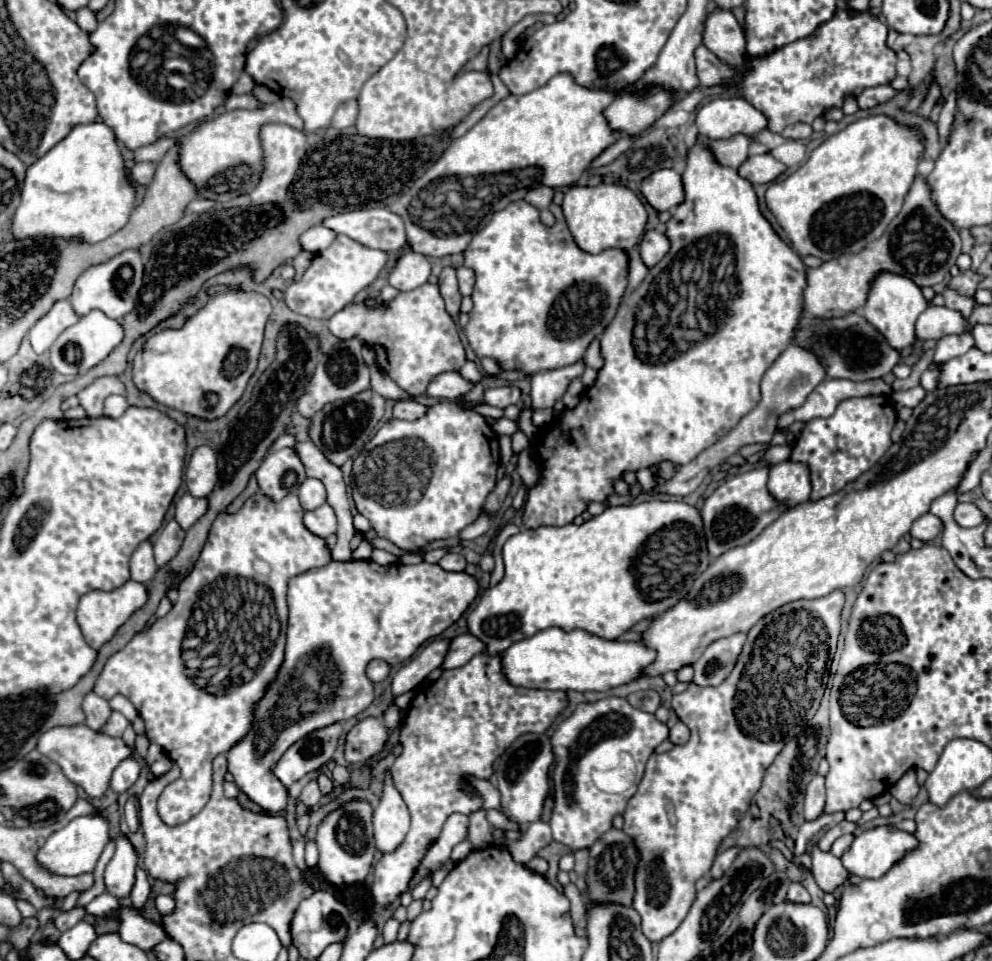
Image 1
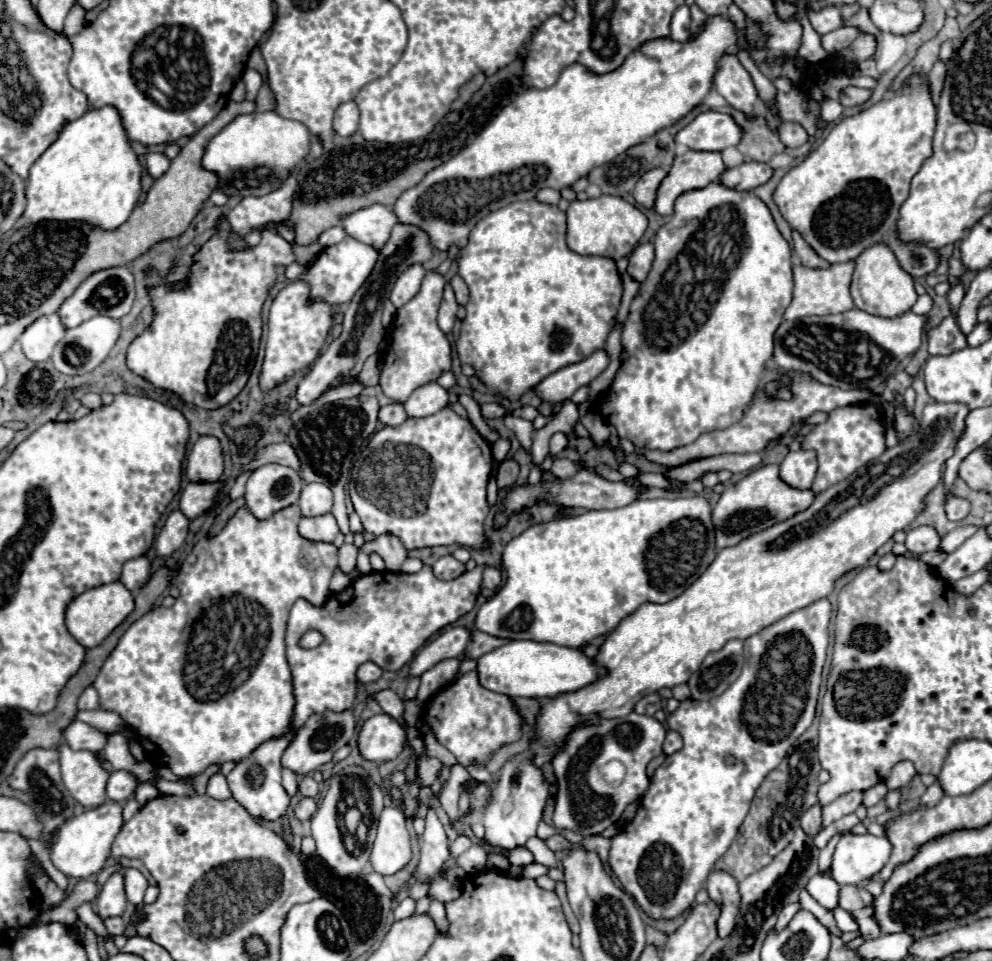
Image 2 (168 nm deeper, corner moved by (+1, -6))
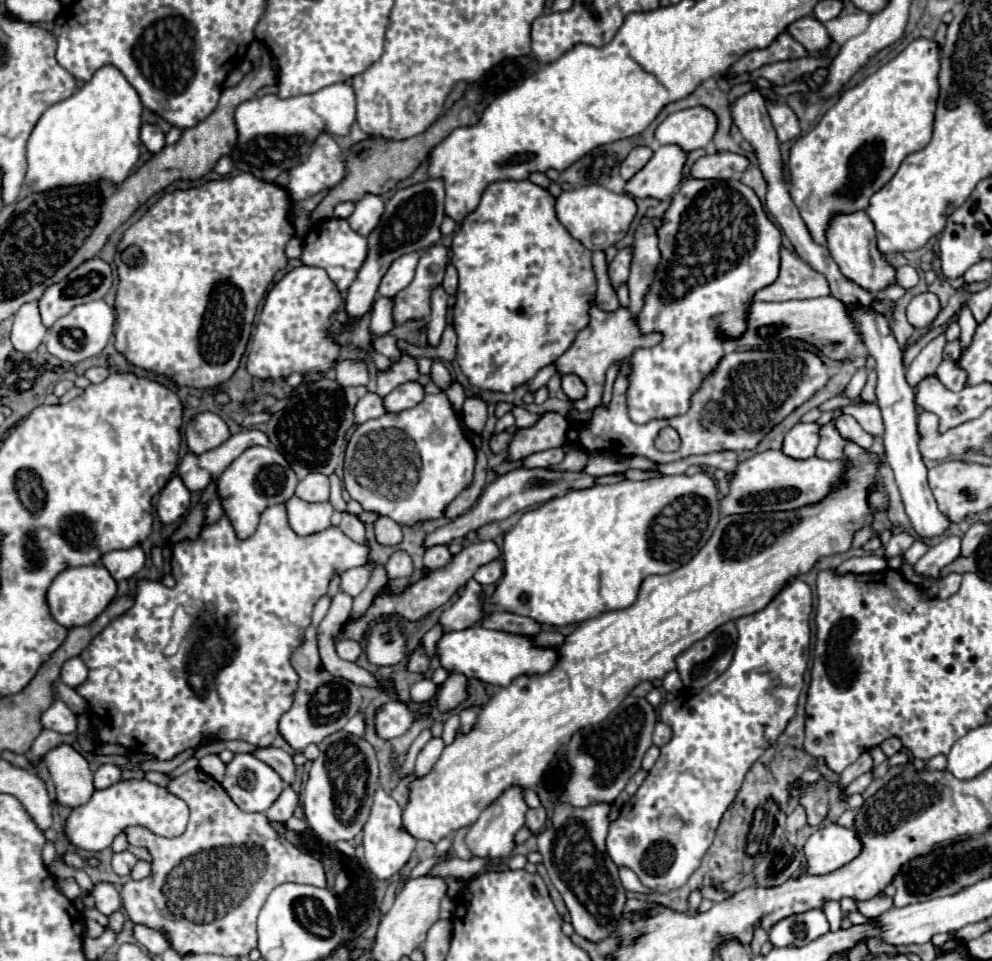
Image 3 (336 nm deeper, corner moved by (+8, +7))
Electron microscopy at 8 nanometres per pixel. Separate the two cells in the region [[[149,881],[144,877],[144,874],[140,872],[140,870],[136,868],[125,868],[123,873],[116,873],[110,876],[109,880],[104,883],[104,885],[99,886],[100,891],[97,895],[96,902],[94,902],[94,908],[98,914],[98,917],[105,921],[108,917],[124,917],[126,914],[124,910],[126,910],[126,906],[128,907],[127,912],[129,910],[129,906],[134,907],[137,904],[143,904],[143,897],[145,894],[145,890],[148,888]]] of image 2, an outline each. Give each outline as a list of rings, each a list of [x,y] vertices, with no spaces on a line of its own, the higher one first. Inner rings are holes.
[[[125,868],[122,875],[124,877],[126,898],[130,906],[134,907],[137,904],[143,904],[145,890],[149,885],[147,878],[136,868]]]
[[[121,873],[110,876],[104,885],[99,886],[94,908],[98,917],[105,921],[108,917],[124,917],[126,906],[129,910],[130,903],[127,901],[124,889],[124,877]]]

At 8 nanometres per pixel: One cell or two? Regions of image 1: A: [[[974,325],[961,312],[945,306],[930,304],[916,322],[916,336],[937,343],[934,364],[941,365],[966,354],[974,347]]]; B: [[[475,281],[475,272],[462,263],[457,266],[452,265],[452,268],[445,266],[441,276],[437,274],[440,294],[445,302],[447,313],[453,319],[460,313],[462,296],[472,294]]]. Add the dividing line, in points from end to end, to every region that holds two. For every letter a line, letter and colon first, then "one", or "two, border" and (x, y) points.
A: two, border (971, 333), (949, 334), (936, 341)
B: two, border (456, 266), (457, 286), (462, 295)

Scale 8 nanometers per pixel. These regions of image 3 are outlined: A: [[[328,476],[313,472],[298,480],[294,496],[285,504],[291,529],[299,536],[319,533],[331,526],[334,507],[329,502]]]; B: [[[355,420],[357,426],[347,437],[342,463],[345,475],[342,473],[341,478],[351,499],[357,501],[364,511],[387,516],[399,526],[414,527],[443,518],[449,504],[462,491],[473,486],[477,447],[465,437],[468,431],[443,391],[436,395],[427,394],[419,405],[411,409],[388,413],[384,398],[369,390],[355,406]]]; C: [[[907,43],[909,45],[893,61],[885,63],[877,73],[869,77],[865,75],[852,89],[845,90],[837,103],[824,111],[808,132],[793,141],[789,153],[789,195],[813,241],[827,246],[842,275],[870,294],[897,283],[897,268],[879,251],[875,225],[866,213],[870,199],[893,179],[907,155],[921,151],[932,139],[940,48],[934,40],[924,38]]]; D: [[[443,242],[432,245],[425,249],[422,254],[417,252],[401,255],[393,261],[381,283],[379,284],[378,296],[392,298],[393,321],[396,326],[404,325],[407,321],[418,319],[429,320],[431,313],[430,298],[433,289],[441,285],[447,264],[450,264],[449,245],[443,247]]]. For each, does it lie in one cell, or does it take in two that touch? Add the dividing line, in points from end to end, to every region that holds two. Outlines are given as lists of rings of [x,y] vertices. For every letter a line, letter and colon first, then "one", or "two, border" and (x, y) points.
A: two, border (294, 496), (296, 495), (309, 502), (328, 502)
B: two, border (387, 413), (369, 418), (357, 425)
C: two, border (865, 212), (859, 210), (849, 214), (838, 214), (834, 217), (826, 231), (826, 245)
D: two, border (420, 254), (413, 278), (407, 286), (391, 297)

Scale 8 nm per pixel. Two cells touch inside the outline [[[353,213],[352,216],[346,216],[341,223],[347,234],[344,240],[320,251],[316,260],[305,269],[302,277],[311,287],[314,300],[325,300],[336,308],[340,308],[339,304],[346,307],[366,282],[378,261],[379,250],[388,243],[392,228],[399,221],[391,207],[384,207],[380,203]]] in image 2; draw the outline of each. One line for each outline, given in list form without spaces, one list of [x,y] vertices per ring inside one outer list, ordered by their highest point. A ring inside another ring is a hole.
[[[380,203],[353,213],[352,216],[346,216],[341,223],[346,234],[372,246],[376,251],[388,243],[392,228],[399,221],[391,207],[384,207]]]
[[[347,235],[340,243],[320,251],[316,260],[305,269],[302,279],[308,282],[309,287],[311,287],[311,296],[314,300],[325,300],[335,305],[336,308],[340,308],[339,304],[346,307],[370,276],[378,261],[378,256],[379,251],[376,251],[372,246],[363,244],[363,242]]]

